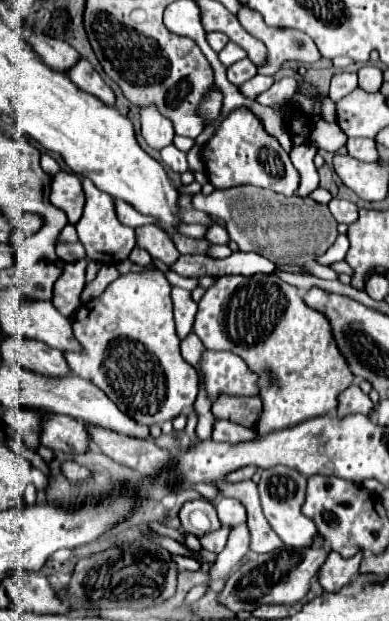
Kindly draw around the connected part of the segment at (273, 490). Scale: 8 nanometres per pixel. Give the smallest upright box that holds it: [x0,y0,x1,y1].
[258,465,316,547]

